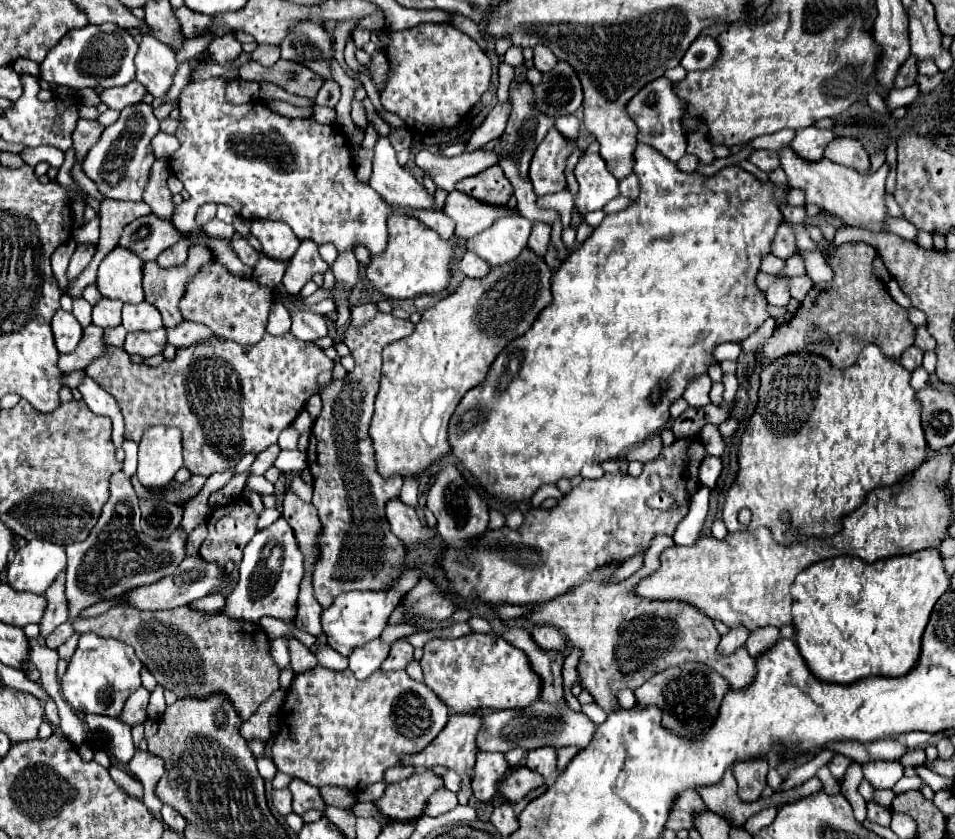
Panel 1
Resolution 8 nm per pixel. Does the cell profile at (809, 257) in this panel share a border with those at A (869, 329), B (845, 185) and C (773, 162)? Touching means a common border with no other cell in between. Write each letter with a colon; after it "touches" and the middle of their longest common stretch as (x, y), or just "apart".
A: touches (832, 272)
B: apart
C: apart

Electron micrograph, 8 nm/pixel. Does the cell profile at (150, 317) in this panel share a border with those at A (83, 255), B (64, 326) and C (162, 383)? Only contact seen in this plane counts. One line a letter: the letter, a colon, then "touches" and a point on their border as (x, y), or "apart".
A: apart
B: apart
C: apart

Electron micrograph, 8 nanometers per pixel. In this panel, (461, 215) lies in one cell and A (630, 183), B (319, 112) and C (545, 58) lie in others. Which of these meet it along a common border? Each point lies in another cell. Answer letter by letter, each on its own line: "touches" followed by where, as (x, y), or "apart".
A: apart
B: apart
C: apart

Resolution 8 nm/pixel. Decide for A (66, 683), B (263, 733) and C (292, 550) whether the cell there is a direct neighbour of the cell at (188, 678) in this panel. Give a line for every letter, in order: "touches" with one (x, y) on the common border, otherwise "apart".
A: touches (119, 640)
B: touches (260, 704)
C: touches (239, 620)

